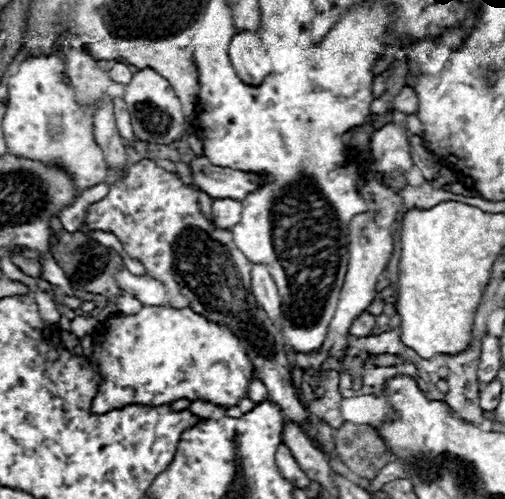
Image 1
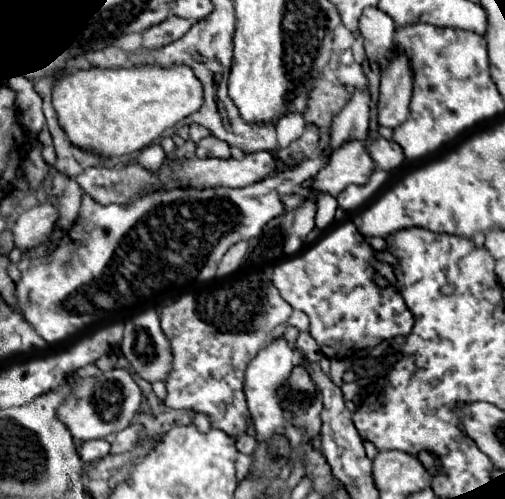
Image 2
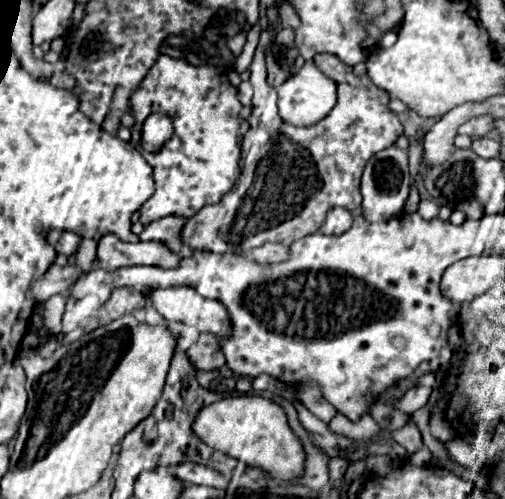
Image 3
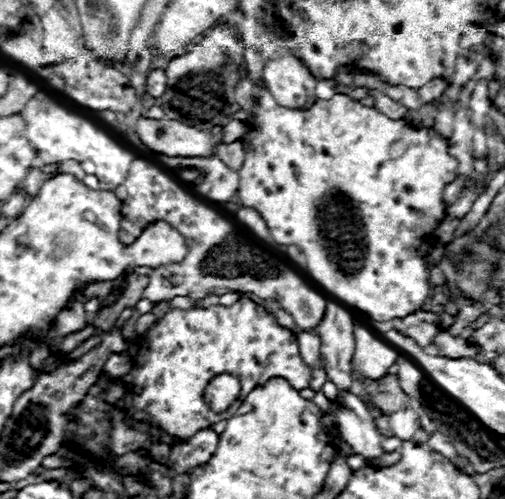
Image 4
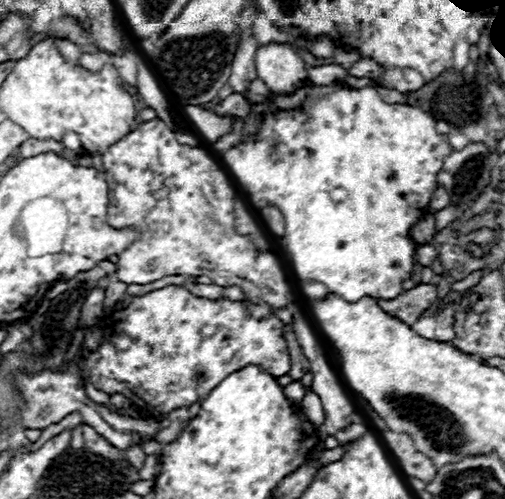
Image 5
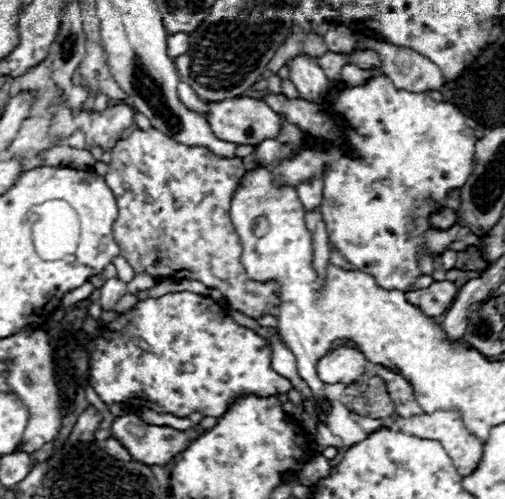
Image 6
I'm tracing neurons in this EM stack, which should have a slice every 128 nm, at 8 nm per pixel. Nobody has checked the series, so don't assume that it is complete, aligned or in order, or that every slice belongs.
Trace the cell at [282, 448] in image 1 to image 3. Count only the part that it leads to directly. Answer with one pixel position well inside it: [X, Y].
[66, 242]

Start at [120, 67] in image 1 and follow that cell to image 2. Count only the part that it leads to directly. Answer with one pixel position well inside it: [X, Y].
[92, 450]

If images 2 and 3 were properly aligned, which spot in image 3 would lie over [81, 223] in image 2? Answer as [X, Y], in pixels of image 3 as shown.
[358, 375]

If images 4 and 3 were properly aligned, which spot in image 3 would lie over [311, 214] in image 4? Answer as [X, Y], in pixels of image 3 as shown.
[333, 280]

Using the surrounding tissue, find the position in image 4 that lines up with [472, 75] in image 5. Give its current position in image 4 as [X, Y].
[487, 87]

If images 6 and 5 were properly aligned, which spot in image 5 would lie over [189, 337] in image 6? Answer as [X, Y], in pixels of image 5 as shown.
[182, 329]

